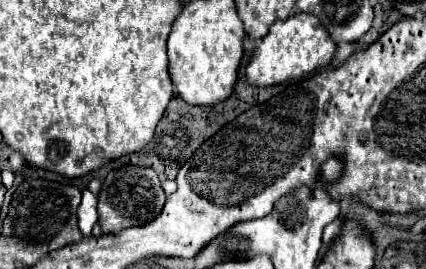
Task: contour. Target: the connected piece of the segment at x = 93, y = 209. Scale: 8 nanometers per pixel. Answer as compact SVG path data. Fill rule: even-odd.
M85 188L77 211L78 226L84 237L92 236L92 229L98 222L97 203L97 196Z

